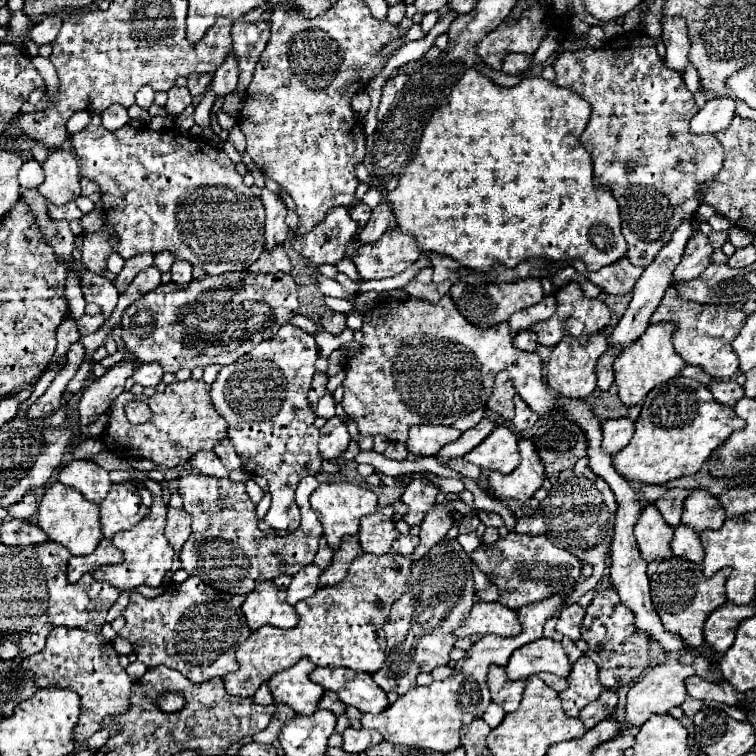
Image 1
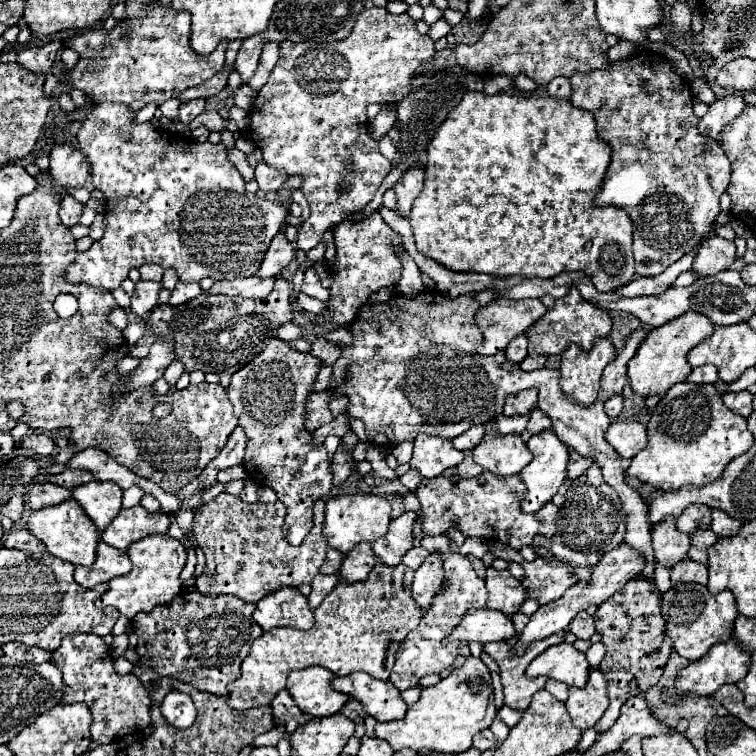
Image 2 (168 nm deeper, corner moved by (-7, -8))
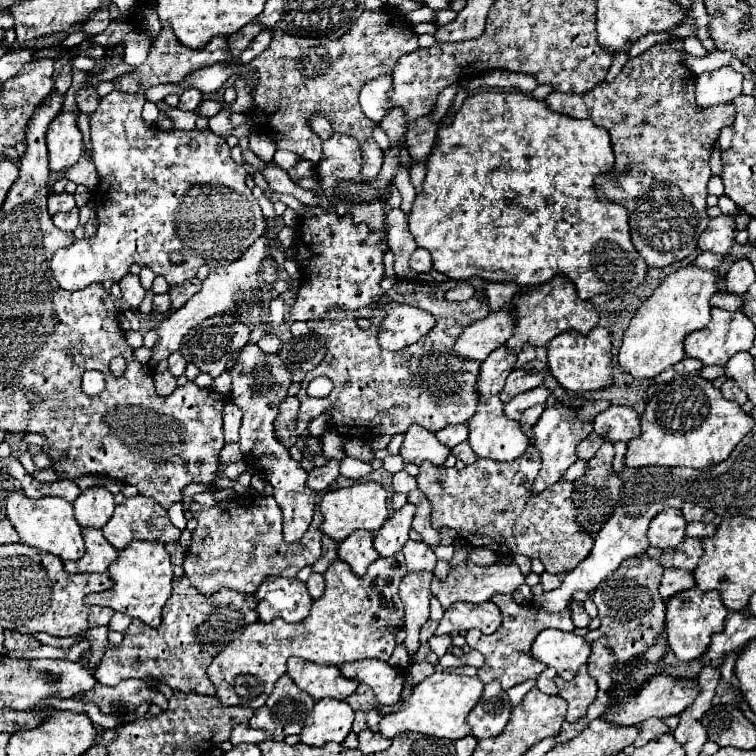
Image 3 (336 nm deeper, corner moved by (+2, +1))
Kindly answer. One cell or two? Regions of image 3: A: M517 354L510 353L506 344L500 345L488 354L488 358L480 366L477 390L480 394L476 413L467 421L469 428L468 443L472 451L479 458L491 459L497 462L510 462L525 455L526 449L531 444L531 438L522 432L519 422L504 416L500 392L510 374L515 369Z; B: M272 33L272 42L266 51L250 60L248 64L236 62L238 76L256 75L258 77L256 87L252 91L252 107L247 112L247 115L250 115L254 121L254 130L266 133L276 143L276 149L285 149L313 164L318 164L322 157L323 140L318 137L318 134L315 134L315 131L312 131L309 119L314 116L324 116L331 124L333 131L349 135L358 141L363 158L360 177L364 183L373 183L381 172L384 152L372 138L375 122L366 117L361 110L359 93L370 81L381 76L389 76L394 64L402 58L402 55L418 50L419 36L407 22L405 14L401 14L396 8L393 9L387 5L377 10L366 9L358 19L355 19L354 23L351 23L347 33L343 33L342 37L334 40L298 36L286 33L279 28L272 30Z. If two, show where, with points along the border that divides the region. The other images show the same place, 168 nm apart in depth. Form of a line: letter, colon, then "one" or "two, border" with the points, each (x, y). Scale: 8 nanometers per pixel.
A: one
B: one

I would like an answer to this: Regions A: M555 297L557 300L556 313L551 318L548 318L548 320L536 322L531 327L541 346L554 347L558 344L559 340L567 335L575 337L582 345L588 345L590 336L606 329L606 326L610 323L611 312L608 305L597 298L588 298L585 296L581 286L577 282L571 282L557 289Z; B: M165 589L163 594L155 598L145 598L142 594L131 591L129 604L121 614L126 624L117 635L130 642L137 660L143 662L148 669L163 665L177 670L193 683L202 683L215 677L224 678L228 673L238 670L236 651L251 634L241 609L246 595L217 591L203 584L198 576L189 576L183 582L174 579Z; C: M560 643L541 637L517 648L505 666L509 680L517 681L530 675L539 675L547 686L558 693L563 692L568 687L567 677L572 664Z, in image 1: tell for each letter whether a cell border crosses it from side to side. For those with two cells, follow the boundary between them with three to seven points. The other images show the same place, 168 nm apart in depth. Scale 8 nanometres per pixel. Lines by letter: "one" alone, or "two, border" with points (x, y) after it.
A: one
B: one
C: two, border (539, 675), (542, 672), (551, 672), (566, 678)

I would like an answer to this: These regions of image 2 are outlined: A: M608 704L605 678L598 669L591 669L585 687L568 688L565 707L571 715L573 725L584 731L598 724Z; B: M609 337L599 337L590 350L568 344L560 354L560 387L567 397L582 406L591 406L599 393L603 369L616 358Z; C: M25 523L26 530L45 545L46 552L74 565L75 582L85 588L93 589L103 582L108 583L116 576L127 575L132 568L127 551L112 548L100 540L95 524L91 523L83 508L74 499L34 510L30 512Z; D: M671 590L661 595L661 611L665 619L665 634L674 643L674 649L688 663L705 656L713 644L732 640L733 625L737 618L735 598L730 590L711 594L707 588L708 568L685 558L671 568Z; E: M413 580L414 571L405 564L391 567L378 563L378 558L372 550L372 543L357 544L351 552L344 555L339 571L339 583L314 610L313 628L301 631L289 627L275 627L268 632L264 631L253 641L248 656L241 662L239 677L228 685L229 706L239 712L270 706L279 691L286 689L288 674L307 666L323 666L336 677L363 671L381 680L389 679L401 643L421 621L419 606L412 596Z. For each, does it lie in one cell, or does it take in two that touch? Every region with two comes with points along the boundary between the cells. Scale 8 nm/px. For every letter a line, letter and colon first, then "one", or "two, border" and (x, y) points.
A: one
B: one
C: two, border (100, 540), (96, 545), (95, 559), (92, 563), (87, 566), (76, 565), (74, 567)
D: two, border (705, 585), (694, 582), (682, 582), (673, 586)
E: two, border (378, 563), (362, 581), (351, 582), (339, 578)

